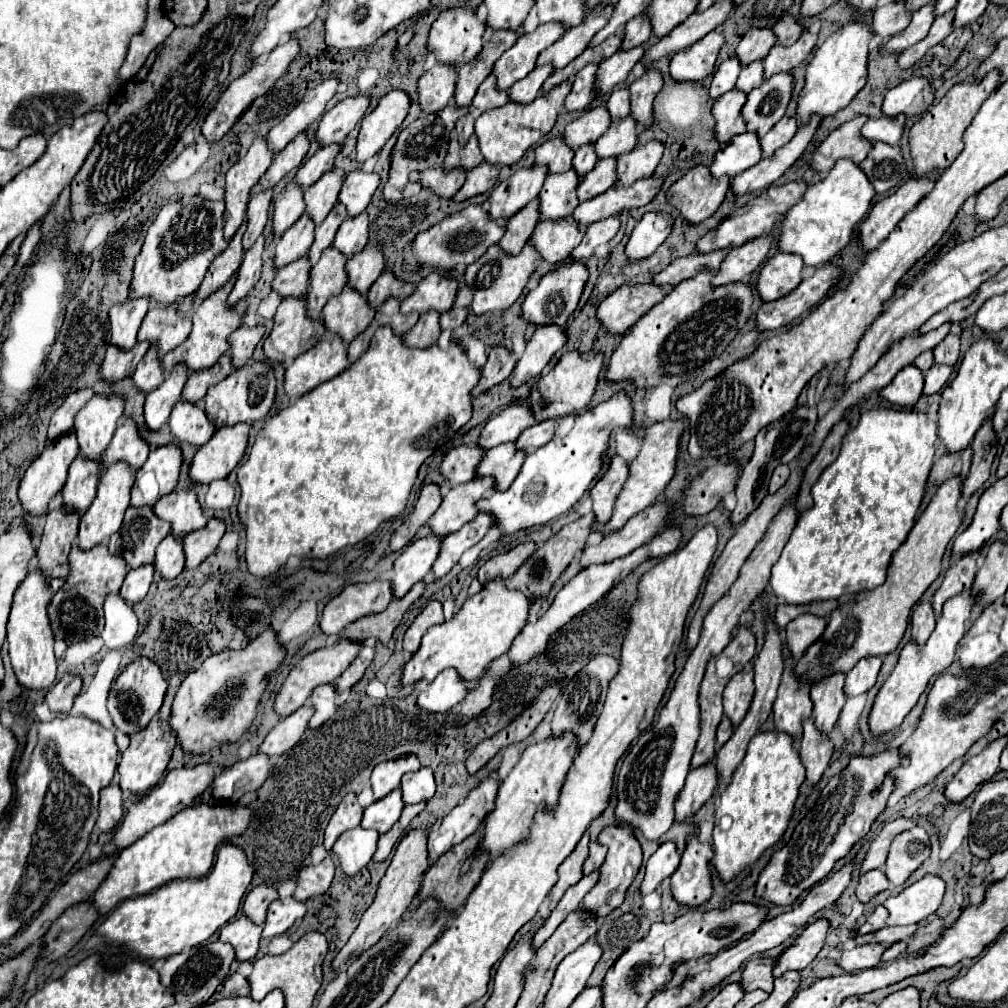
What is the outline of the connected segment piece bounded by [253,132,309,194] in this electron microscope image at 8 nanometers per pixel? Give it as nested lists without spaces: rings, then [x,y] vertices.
[[[301,132],[279,154],[275,154],[273,164],[267,168],[267,172],[257,182],[257,186],[253,188],[253,194],[259,192],[259,188],[273,188],[287,172],[301,166],[303,158],[307,156],[307,150],[309,150],[309,138],[305,132]]]

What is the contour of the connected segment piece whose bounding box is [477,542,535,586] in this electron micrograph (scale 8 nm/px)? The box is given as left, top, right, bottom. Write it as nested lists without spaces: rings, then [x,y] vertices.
[[[525,542],[525,544],[519,544],[517,548],[513,548],[511,552],[507,554],[499,554],[491,560],[487,560],[481,568],[479,568],[479,574],[477,574],[477,580],[481,582],[481,586],[485,586],[487,582],[495,580],[495,578],[511,578],[515,574],[515,570],[523,564],[523,560],[527,558],[529,552],[535,550],[535,544],[533,542]]]

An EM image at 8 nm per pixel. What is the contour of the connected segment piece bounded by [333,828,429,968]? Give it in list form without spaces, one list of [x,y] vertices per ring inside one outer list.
[[[421,828],[407,830],[407,834],[403,836],[401,844],[395,850],[395,856],[391,860],[385,876],[381,878],[381,884],[377,888],[377,894],[375,894],[373,904],[363,914],[363,918],[361,918],[357,930],[353,932],[353,936],[349,938],[349,942],[335,956],[335,960],[333,960],[333,966],[335,968],[339,968],[339,964],[341,964],[341,960],[345,956],[355,954],[355,952],[363,952],[363,950],[371,948],[371,944],[375,944],[393,926],[393,922],[399,922],[401,916],[411,908],[411,904],[415,902],[415,896],[421,890],[423,876],[425,876],[425,872],[429,868],[429,862],[427,862],[427,834],[429,832],[427,830],[421,830]]]

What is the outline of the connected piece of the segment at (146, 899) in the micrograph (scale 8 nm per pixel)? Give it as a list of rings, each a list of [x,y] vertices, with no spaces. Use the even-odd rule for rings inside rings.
[[[223,844],[219,846],[219,852],[225,854],[217,854],[209,876],[173,880],[151,894],[125,900],[103,920],[97,934],[105,936],[109,944],[121,946],[141,960],[173,956],[187,946],[197,946],[209,940],[225,922],[237,914],[239,902],[253,878],[253,870],[241,848]]]

